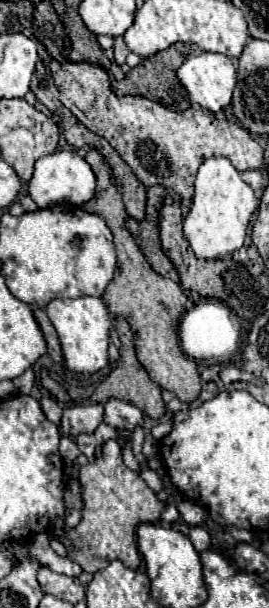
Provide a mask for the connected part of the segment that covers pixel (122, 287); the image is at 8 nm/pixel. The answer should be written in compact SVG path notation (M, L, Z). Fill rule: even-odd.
M92 149L86 153L86 161L98 179L98 187L96 187L96 195L94 195L92 203L86 203L82 209L90 211L90 213L98 213L106 221L106 225L110 227L110 231L114 235L114 245L116 245L116 253L118 253L118 271L104 291L104 301L108 305L108 311L112 315L124 317L130 323L130 327L136 335L134 343L136 343L138 361L144 365L150 379L154 383L158 383L160 387L172 391L182 403L192 403L200 395L202 379L200 379L194 359L190 359L180 349L180 341L178 341L180 327L176 327L172 321L172 319L176 319L176 323L180 323L186 295L182 293L178 283L158 275L148 265L140 247L136 245L136 241L132 239L132 235L124 227L126 217L128 217L126 207L124 207L122 195L116 187L116 181L112 177L112 171L110 171L108 163L104 161L104 157Z

